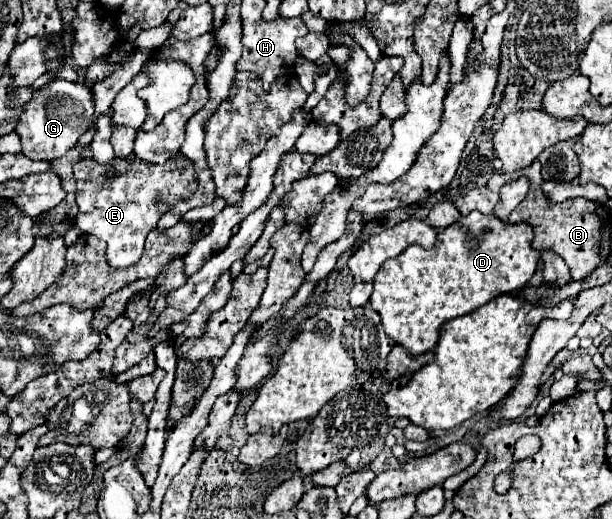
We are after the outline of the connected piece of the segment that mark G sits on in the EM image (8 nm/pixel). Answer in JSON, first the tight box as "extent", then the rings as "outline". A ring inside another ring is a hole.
{"extent":[16,79,94,161],"outline":[[[54,79],[52,83],[34,91],[32,99],[24,105],[16,133],[22,139],[22,153],[30,159],[52,161],[72,149],[78,137],[90,127],[94,115],[92,91],[82,83],[70,83],[66,79]]]}

